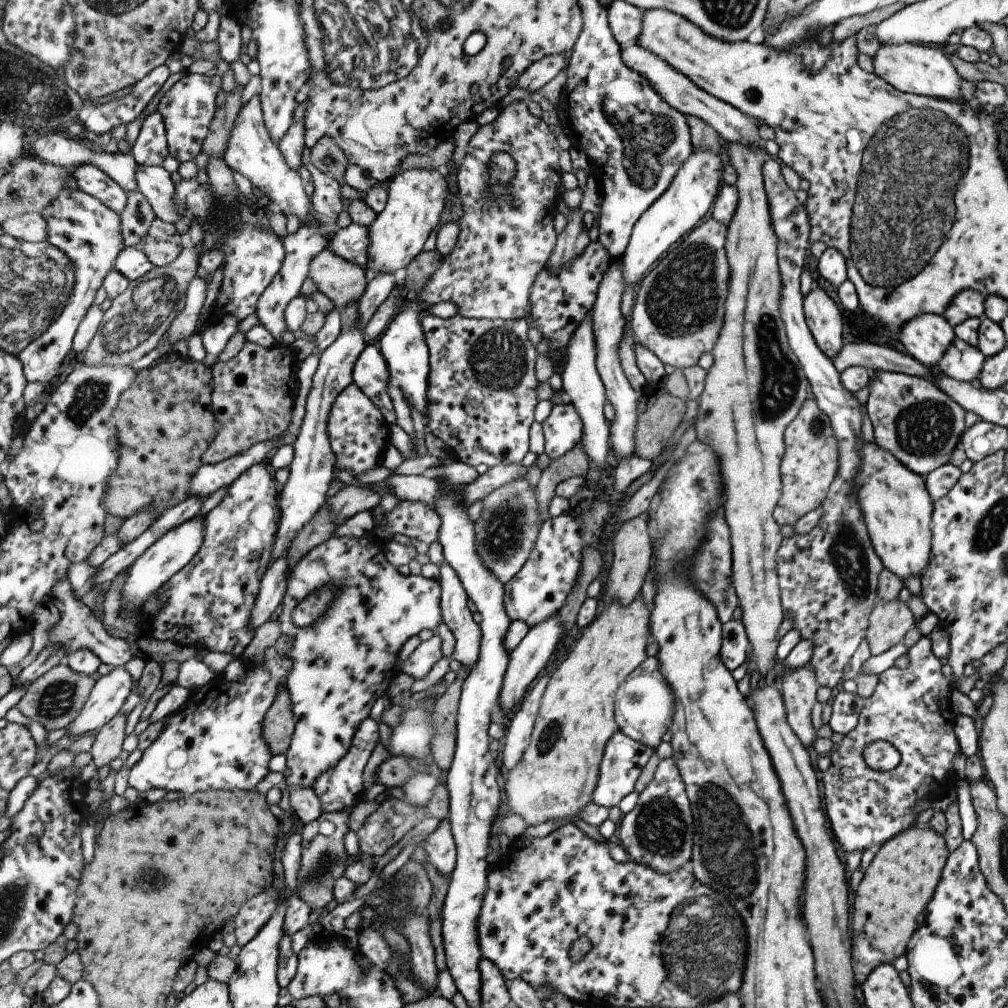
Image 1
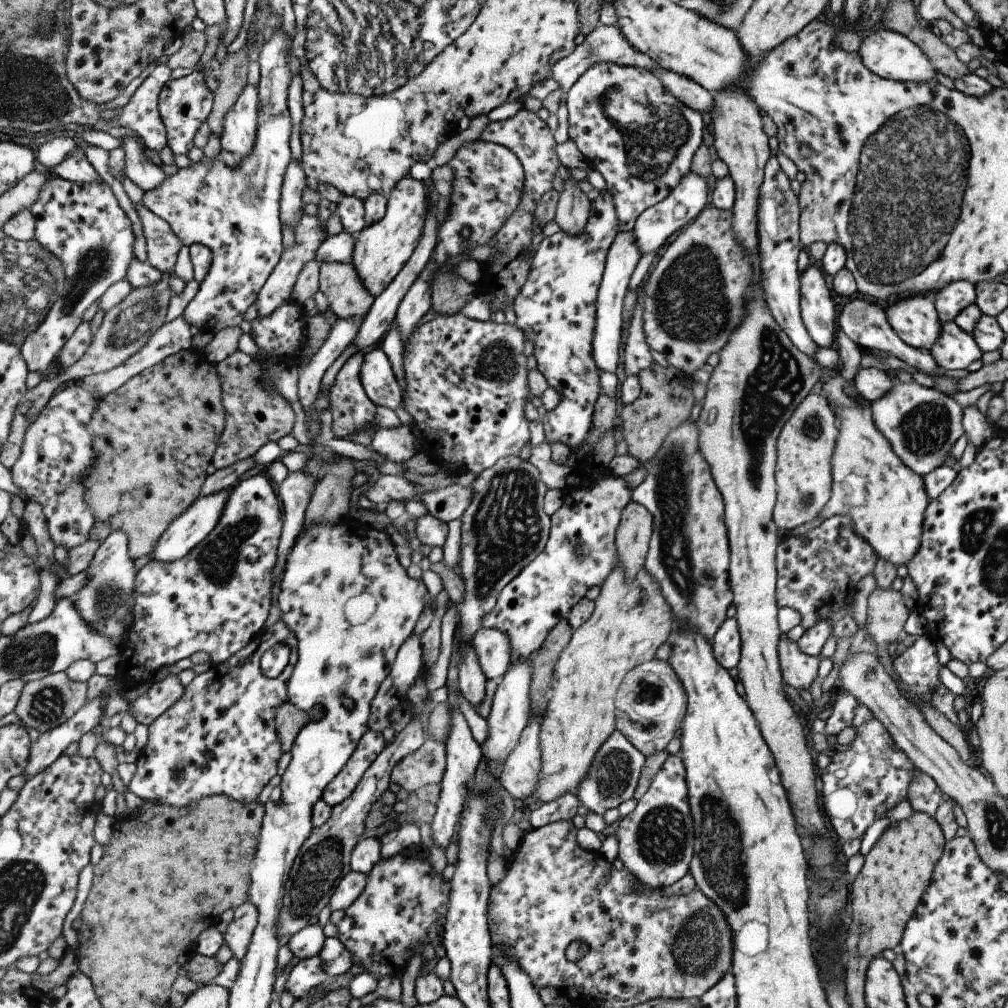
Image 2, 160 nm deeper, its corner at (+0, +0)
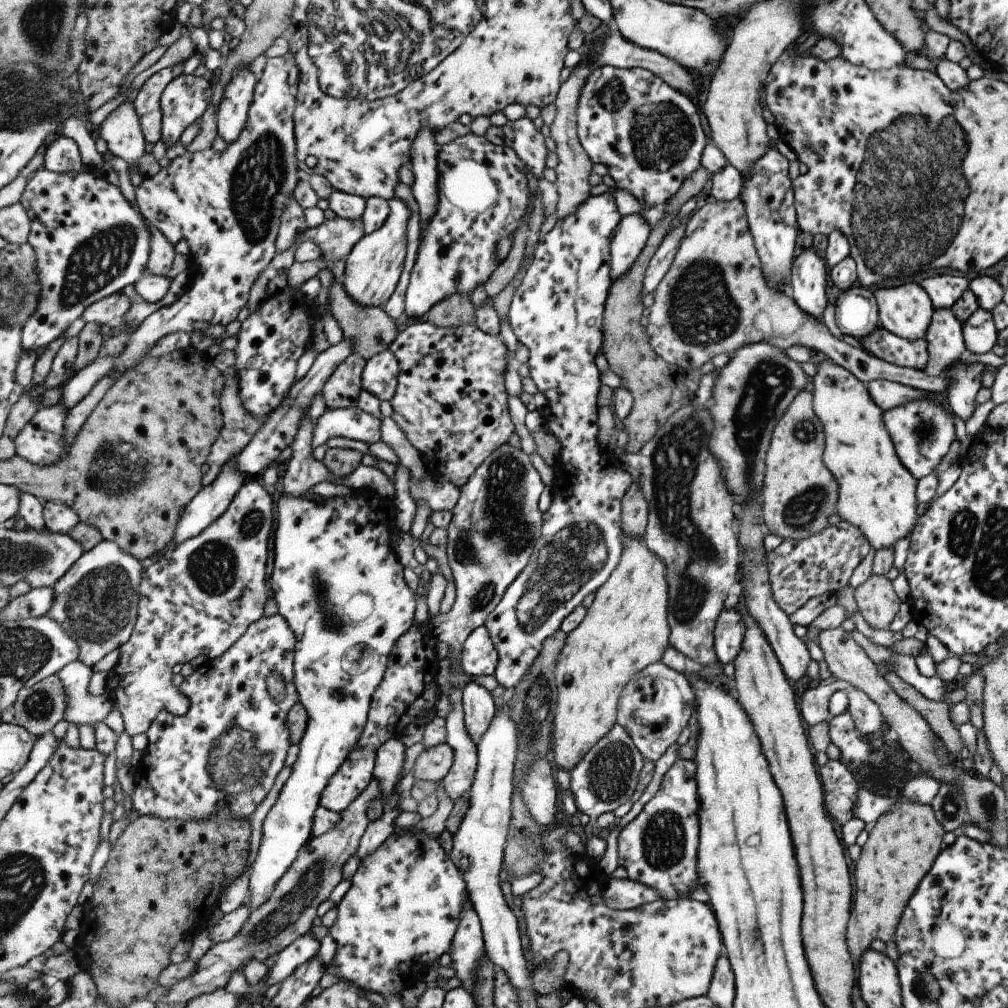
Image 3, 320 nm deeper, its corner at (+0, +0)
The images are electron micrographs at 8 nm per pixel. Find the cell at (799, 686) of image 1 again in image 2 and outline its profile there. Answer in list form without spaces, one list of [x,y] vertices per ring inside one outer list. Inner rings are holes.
[[[781,633],[777,641],[778,663],[780,666],[782,682],[787,686],[792,686],[804,697],[807,698],[807,690],[809,689],[811,682],[813,682],[814,678],[816,677],[818,662],[822,658],[831,658],[838,638],[836,636],[831,635],[825,641],[825,644],[820,650],[820,653],[817,656],[811,656],[802,653],[798,649],[797,643],[787,638],[785,634],[786,633]]]

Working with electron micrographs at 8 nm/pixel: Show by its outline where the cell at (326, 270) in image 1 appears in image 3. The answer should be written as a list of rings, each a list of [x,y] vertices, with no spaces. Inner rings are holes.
[[[334,280],[329,289],[329,304],[332,314],[337,319],[339,326],[344,330],[346,340],[352,345],[352,352],[360,354],[369,360],[390,348],[391,343],[400,333],[397,330],[398,322],[389,316],[384,307],[366,307],[355,302],[345,290],[344,284]]]

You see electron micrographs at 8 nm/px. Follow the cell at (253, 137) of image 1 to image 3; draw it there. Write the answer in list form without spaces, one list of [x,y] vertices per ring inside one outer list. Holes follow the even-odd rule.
[[[245,65],[235,71],[226,86],[218,106],[218,131],[229,144],[234,143],[246,128],[257,85],[257,76]]]

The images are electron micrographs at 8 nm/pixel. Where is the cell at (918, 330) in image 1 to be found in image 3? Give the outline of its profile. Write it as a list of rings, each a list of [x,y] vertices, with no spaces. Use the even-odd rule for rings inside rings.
[[[901,283],[894,287],[879,287],[872,293],[878,308],[879,326],[908,341],[924,338],[935,308],[920,283]]]

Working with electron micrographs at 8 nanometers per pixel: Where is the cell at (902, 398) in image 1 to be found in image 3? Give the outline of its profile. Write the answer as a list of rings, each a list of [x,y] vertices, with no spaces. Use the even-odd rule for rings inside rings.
[[[924,399],[882,411],[882,421],[885,425],[884,429],[893,443],[899,462],[917,481],[930,474],[931,470],[949,450],[949,444],[956,439],[954,424],[950,416],[941,407],[928,403]]]

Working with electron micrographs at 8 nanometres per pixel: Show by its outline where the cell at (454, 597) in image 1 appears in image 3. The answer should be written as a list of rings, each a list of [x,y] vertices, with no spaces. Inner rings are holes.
[[[467,682],[462,694],[465,724],[473,742],[478,746],[498,713],[491,691],[475,682]]]

